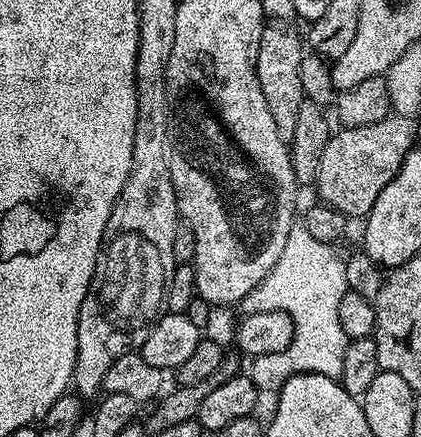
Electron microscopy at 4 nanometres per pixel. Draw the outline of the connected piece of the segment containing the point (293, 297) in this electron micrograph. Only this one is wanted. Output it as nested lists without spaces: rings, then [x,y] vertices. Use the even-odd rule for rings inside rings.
[[[294,223],[291,234],[287,234],[287,246],[279,254],[279,262],[267,274],[267,278],[251,294],[241,299],[242,313],[263,311],[285,311],[296,324],[294,338],[283,352],[256,357],[257,364],[251,375],[257,382],[258,393],[276,394],[281,385],[298,372],[314,372],[334,378],[343,370],[343,350],[347,338],[343,326],[339,326],[339,302],[343,294],[350,291],[345,277],[345,260],[332,244],[319,242],[319,238],[305,229],[304,223]],[[277,357],[277,368],[273,368],[273,358]]]

